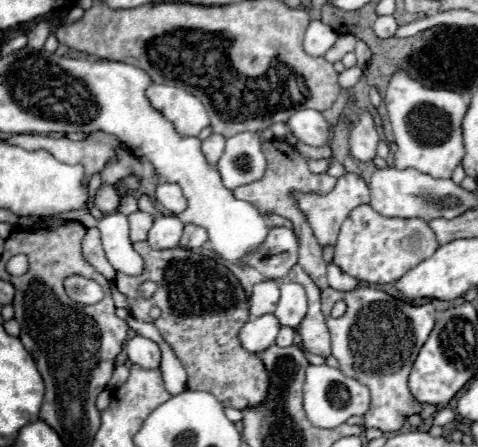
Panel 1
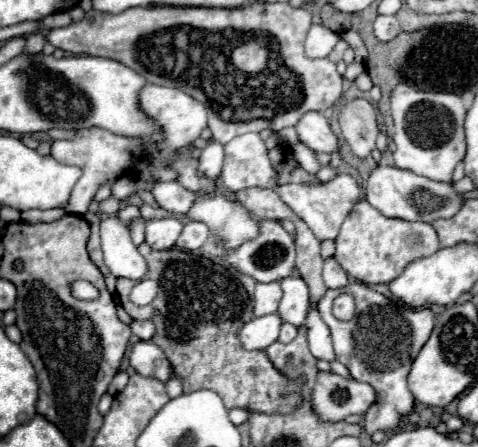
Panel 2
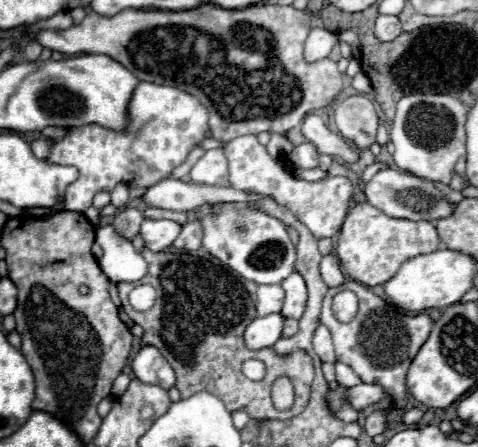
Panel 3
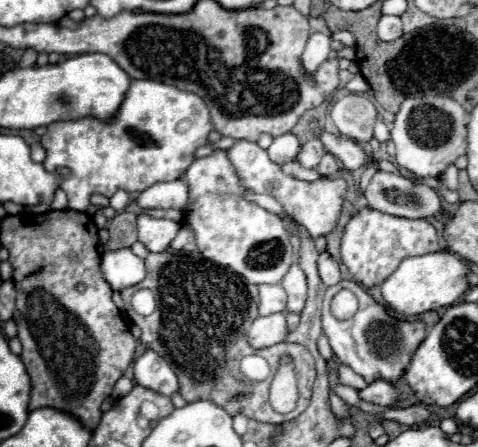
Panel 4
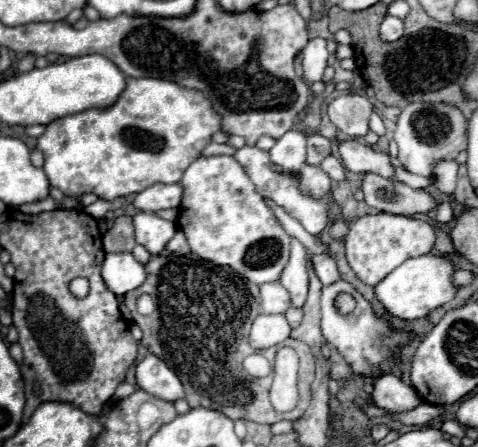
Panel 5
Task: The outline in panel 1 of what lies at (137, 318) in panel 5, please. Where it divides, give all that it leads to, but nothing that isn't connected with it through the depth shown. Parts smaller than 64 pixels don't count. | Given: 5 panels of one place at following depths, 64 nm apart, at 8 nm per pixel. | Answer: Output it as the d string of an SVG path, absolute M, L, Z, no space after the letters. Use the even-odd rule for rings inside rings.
M134 242L132 246L144 260L144 272L138 276L116 274L116 288L128 296L136 320L146 322L150 320L150 310L154 306L160 308L160 318L154 320L154 326L182 360L188 372L188 390L210 392L224 406L238 410L264 402L270 384L266 366L260 356L246 352L238 340L240 328L248 322L248 298L238 278L224 264L186 248L154 250L148 242ZM142 280L158 284L154 296L148 300L130 298Z

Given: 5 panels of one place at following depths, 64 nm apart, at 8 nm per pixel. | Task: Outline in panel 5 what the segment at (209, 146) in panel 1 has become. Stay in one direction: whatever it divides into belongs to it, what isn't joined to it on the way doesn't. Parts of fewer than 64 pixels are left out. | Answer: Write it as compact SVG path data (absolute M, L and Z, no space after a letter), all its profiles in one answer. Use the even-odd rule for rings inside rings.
M200 156L186 168L180 184L184 186L184 200L176 224L186 234L194 254L216 266L230 266L234 272L258 286L266 282L276 282L280 278L290 258L290 236L282 230L272 210L264 204L262 196L256 192L248 176L244 176L244 170L240 168L240 164L236 164L232 156Z

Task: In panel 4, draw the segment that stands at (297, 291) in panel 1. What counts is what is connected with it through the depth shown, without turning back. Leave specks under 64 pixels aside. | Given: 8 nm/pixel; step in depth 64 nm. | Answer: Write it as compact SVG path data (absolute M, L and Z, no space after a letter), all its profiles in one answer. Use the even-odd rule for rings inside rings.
M294 264L290 268L290 272L284 276L282 286L288 294L288 304L286 304L286 312L296 312L300 314L306 302L306 276L304 272L300 272L300 266Z

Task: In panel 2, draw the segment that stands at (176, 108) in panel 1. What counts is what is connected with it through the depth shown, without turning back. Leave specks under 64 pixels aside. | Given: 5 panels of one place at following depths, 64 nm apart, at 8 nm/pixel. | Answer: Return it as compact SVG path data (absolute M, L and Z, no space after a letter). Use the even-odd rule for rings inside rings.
M146 84L140 92L140 106L148 116L152 116L166 132L166 144L172 148L184 146L192 140L196 140L202 130L206 128L206 108L186 92L178 88L168 88L168 86L156 86L156 84Z

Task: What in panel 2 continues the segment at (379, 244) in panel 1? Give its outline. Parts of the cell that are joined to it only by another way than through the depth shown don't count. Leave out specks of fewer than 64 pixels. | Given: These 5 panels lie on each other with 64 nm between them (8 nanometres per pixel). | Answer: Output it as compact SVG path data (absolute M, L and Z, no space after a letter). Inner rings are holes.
M366 200L356 204L348 218L344 220L340 234L338 234L338 244L336 244L336 254L334 260L342 266L342 270L362 282L362 284L382 284L382 282L392 282L398 278L404 268L424 256L434 254L440 248L436 230L428 222L408 222L400 218L386 218L384 214L376 212Z

